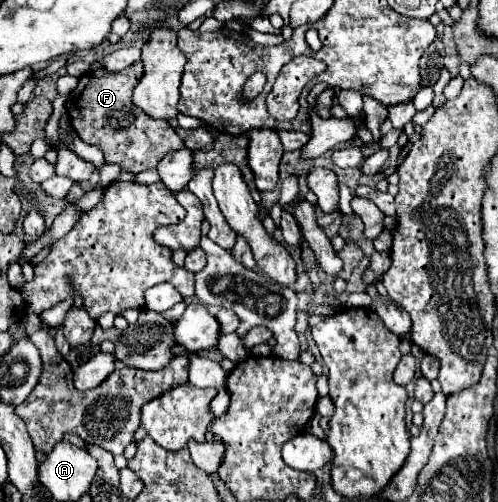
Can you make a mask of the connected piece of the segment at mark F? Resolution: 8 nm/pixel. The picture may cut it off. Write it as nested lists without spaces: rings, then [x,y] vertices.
[[[134,63],[124,71],[90,71],[80,77],[78,87],[70,93],[66,109],[74,131],[82,141],[96,145],[104,151],[106,163],[118,165],[126,173],[142,173],[156,169],[158,161],[172,151],[184,149],[182,139],[168,125],[168,121],[146,117],[142,109],[132,103],[132,91],[142,77],[142,63]]]

